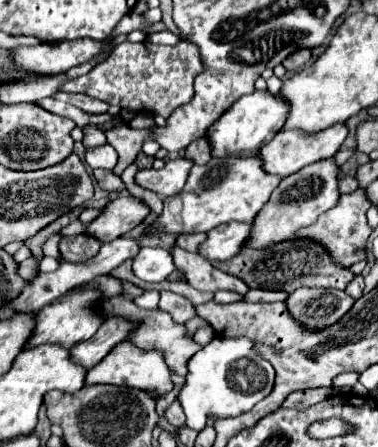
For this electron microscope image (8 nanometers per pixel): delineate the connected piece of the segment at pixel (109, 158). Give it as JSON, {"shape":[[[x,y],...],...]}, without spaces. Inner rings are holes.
{"shape":[[[103,144],[103,146],[97,146],[97,148],[87,148],[85,162],[91,168],[107,168],[107,170],[113,170],[115,164],[117,164],[117,152],[109,144]]]}

